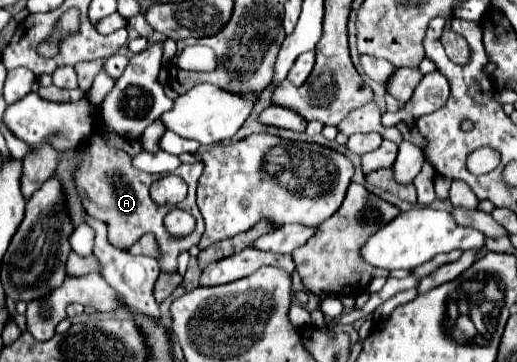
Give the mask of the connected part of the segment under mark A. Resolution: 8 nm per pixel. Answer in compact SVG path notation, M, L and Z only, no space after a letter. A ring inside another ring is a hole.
M98 124L96 132L92 134L92 140L88 140L88 144L82 146L82 164L80 164L80 170L76 172L76 186L78 186L78 192L80 192L82 200L84 200L84 208L92 218L98 218L98 220L106 222L108 242L114 248L126 250L142 234L154 232L158 236L158 244L160 244L160 252L162 252L162 258L158 260L160 270L174 272L178 268L178 264L176 264L178 254L182 250L188 250L192 244L198 244L198 240L200 240L200 236L204 232L204 222L202 222L200 210L196 206L196 184L198 184L198 178L200 178L200 174L204 170L204 164L202 162L182 164L182 168L180 168L182 172L180 170L174 172L178 176L182 174L180 178L184 178L184 182L188 184L188 196L182 200L180 208L190 212L196 218L196 228L188 236L176 238L164 226L164 218L174 206L160 206L150 198L150 186L152 186L152 180L158 180L158 174L146 174L146 172L140 172L140 170L132 168L130 156L126 152L106 146L106 142L104 142L106 132L110 132L110 128L104 128L104 126Z

